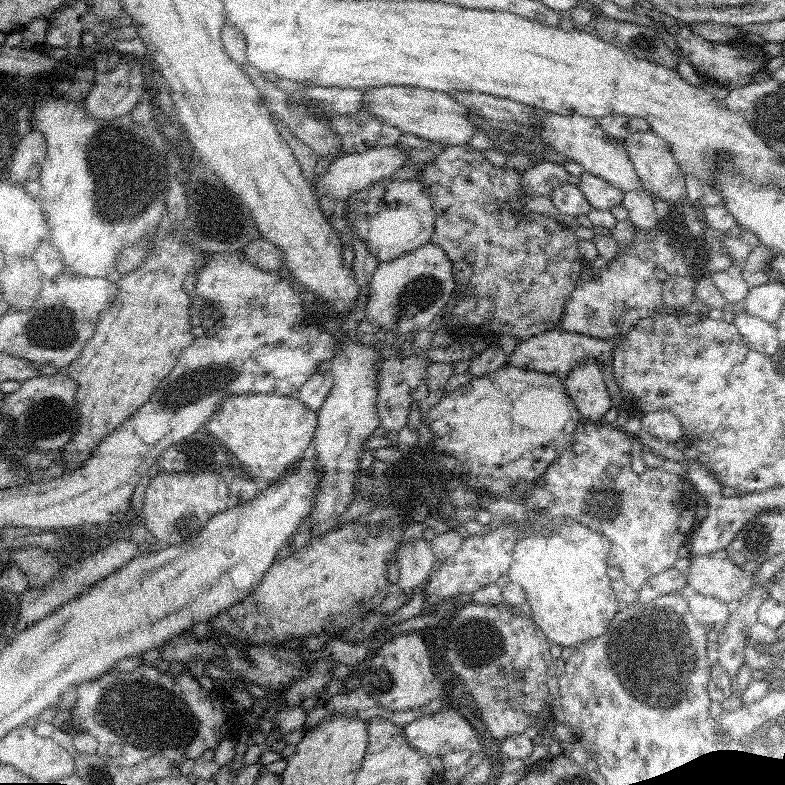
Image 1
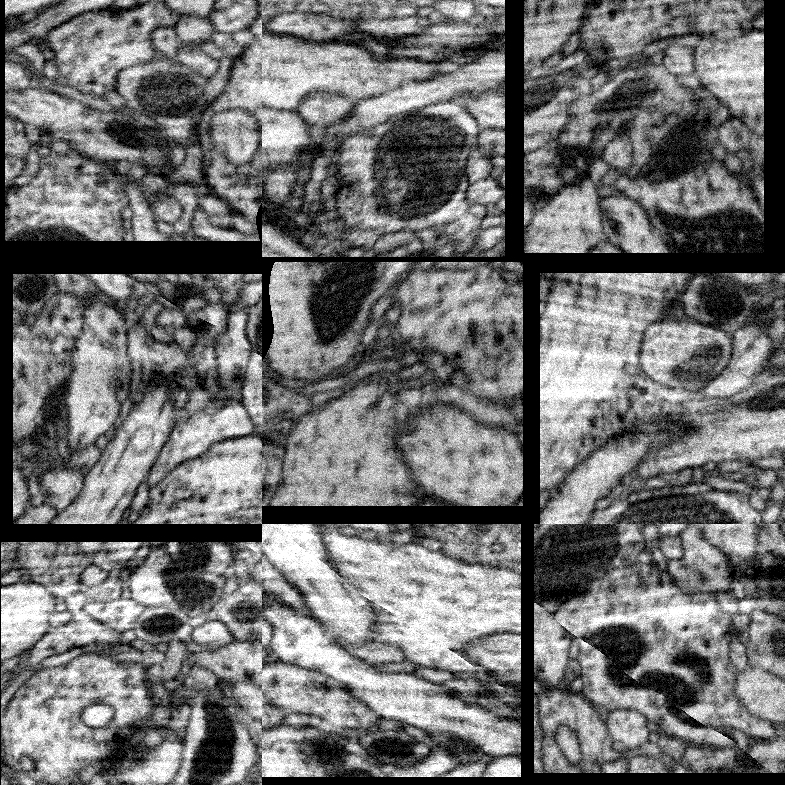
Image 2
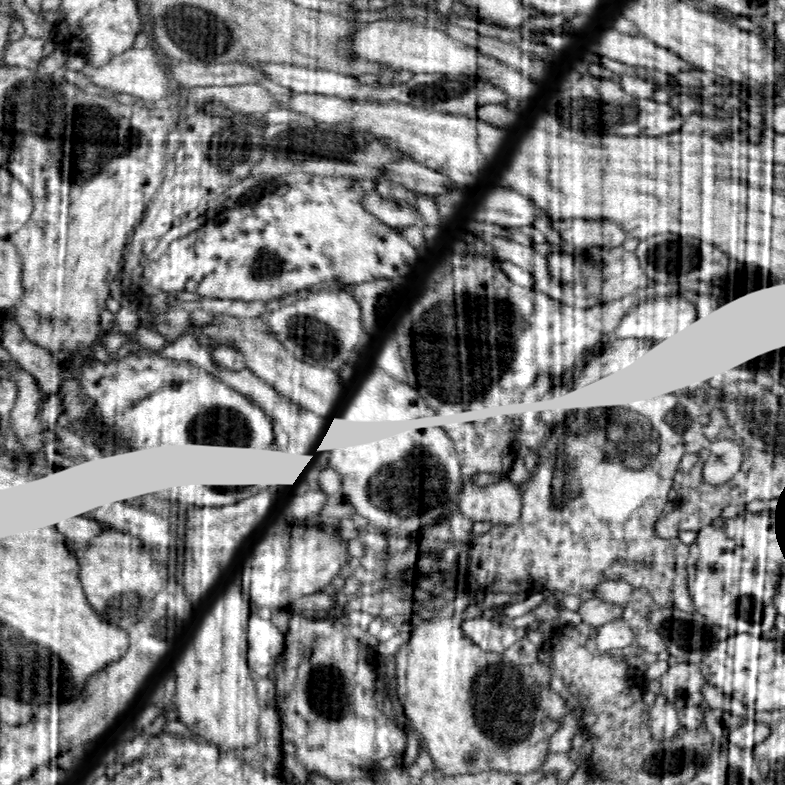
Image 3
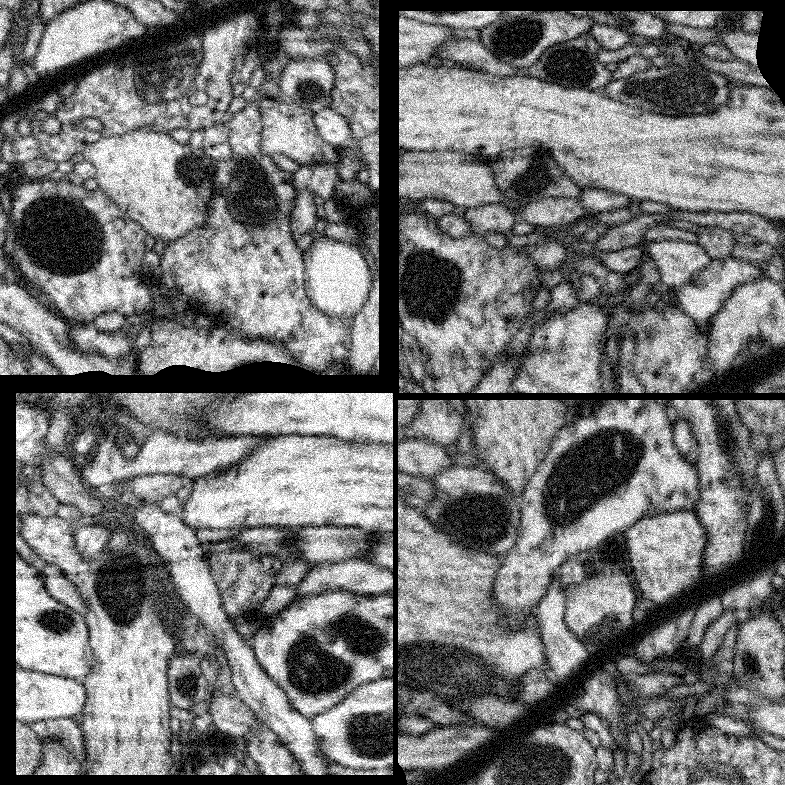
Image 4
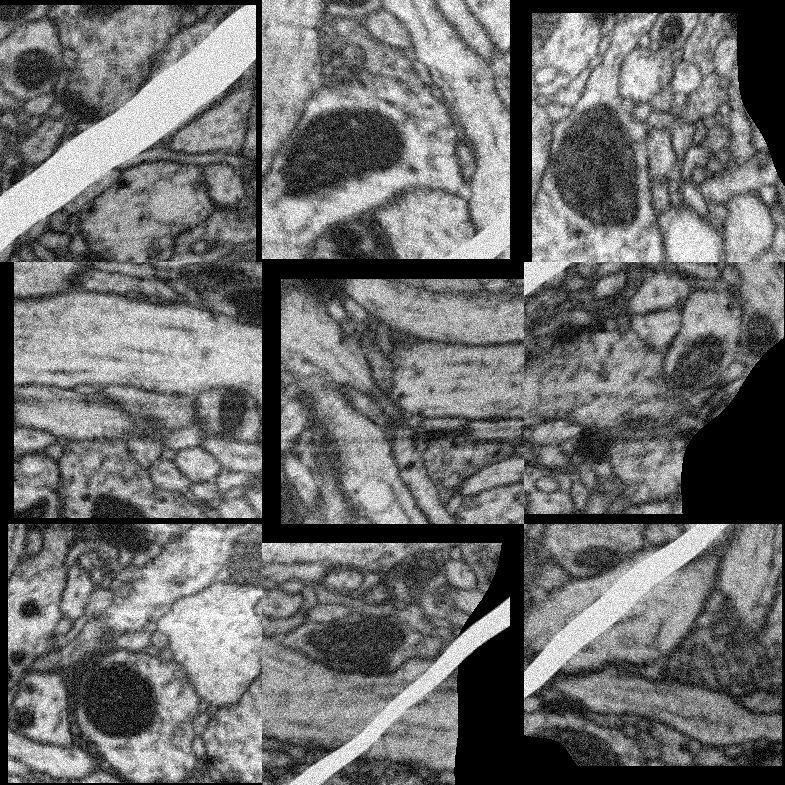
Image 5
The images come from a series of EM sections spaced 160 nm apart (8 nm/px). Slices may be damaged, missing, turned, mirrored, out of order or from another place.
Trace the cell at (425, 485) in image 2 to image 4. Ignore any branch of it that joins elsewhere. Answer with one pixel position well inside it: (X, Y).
(665, 551)

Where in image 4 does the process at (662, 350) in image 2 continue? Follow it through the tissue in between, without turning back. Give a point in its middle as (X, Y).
(600, 611)

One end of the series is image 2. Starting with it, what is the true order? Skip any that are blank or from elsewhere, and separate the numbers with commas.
2, 1, 5, 4, 3

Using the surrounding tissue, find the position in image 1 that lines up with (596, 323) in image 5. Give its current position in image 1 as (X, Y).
(696, 310)

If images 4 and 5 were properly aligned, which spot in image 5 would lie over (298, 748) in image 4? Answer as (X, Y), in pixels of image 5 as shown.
(492, 84)

